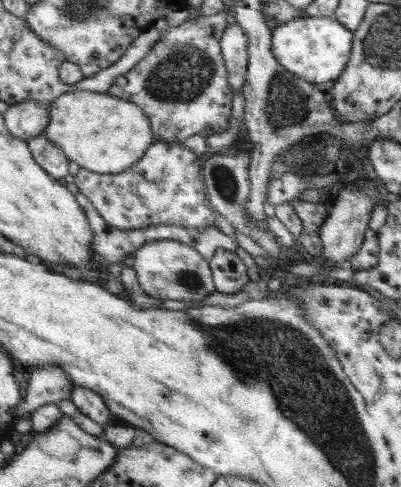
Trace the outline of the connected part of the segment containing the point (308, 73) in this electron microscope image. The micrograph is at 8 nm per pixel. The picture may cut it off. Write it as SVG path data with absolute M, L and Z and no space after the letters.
M335 16L301 17L289 22L273 24L273 54L276 54L277 60L289 70L290 73L296 74L299 78L304 78L307 82L323 84L323 82L331 82L331 80L336 81L347 68L348 59L351 57L353 49L354 33L347 29L348 28L342 22L339 22Z

